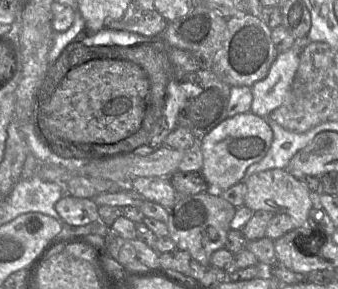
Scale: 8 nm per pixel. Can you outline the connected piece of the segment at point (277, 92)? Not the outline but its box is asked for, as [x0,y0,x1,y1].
[251,49,300,118]

